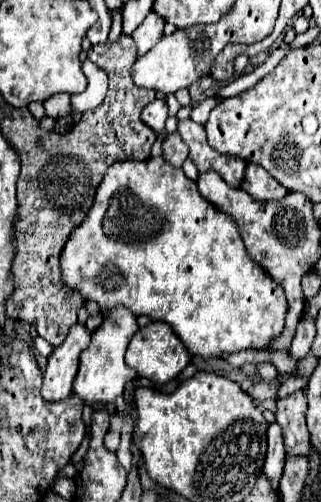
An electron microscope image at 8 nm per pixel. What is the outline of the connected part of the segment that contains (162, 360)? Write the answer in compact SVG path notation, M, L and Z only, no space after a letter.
M152 321L150 325L138 329L138 333L132 337L126 351L126 365L134 369L140 377L146 377L158 385L164 385L176 379L188 363L190 363L188 349L184 349L182 341L176 337L172 327L162 321Z

